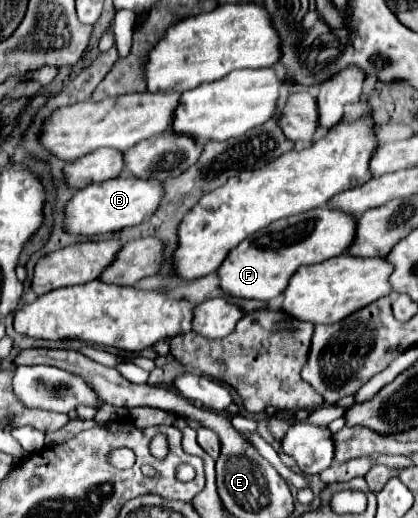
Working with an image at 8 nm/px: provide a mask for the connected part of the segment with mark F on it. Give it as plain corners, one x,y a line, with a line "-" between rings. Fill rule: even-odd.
327,207
279,219
241,241
217,269
221,289
231,297
269,301
281,295
291,275
303,265
315,265
345,253
355,239
357,217

